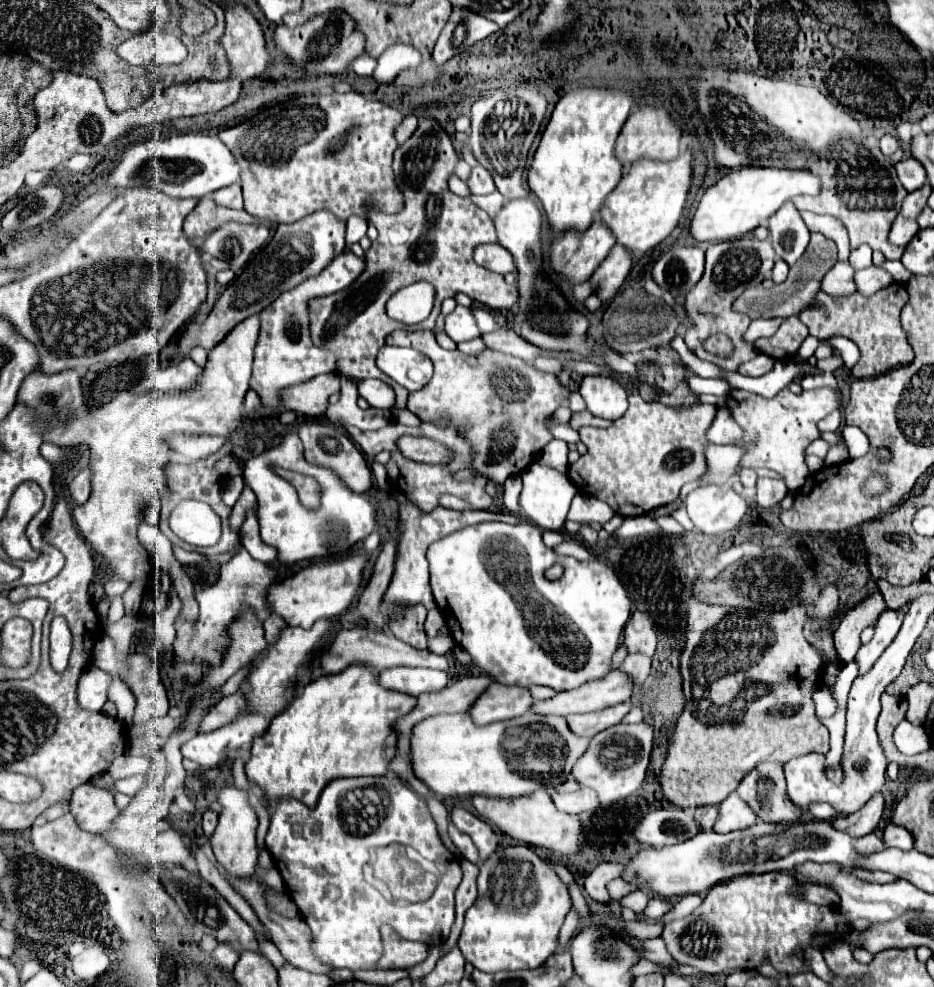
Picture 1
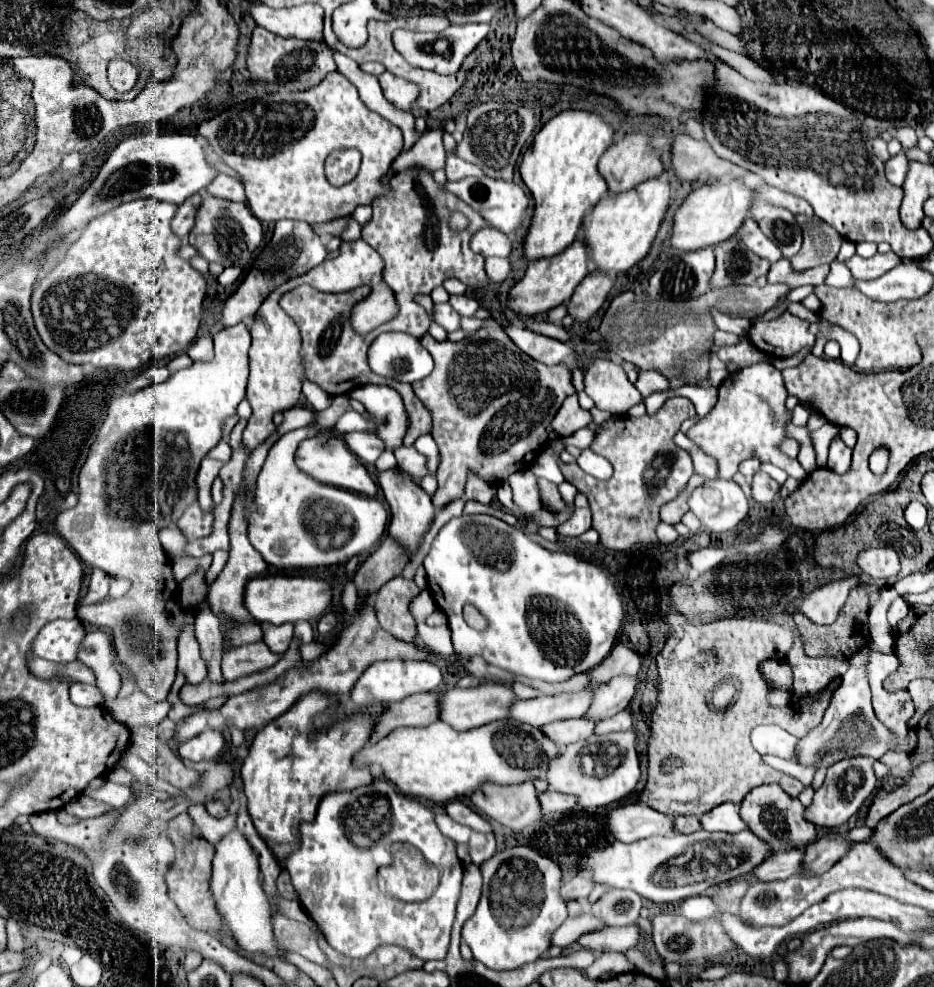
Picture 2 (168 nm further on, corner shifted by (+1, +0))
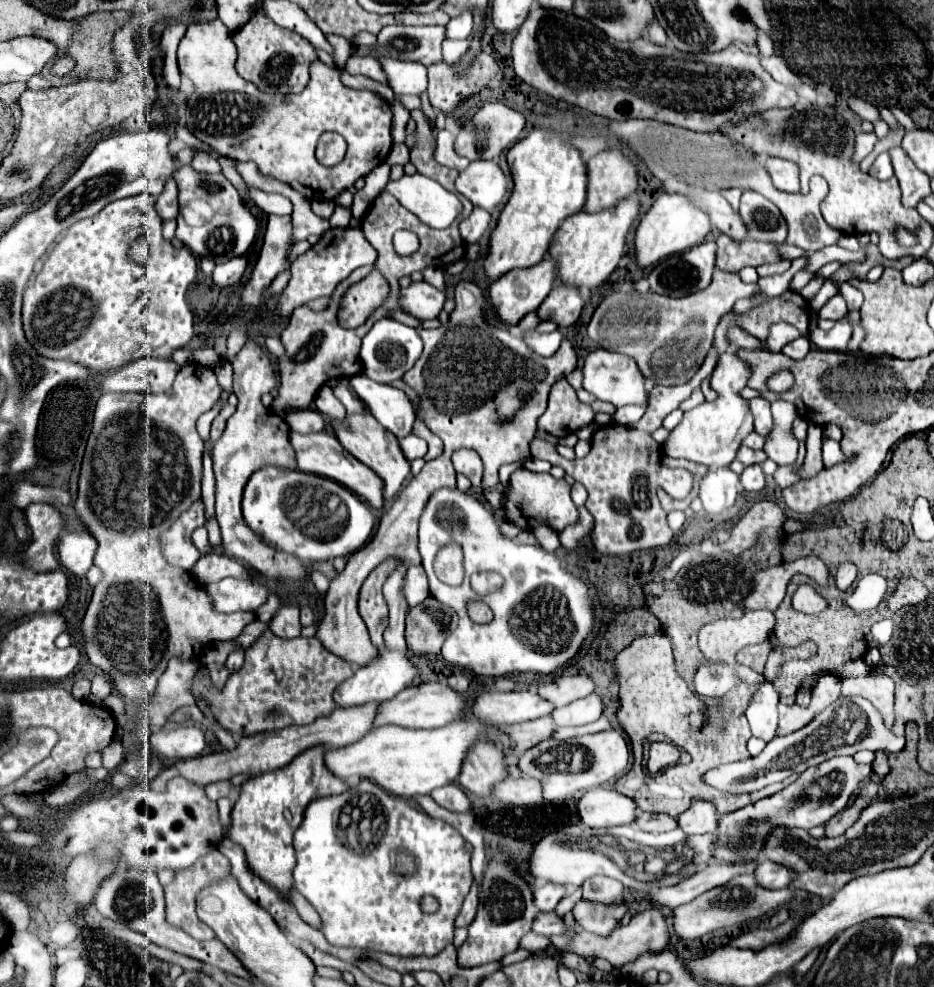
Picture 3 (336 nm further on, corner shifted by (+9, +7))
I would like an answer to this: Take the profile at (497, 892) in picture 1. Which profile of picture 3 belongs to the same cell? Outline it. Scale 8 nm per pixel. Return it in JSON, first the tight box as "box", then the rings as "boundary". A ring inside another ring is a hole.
{"box":[458,856,540,968],"boundary":[[[496,856],[484,874],[482,890],[480,890],[480,906],[476,920],[468,926],[468,940],[458,948],[460,968],[468,966],[484,966],[488,962],[496,962],[502,956],[518,950],[520,938],[530,932],[532,920],[540,910],[534,906],[532,888],[514,874],[514,868],[508,864],[506,856]]]}

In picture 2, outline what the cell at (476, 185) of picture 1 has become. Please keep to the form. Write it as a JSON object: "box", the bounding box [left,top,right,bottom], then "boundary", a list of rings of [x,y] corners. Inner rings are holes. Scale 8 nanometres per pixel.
{"box":[446,155,484,181],"boundary":[[[454,155],[446,157],[446,177],[448,177],[448,181],[460,181],[460,179],[466,179],[466,177],[480,177],[480,175],[484,175],[484,171],[480,171],[480,167],[466,163],[466,161],[462,161]]]}

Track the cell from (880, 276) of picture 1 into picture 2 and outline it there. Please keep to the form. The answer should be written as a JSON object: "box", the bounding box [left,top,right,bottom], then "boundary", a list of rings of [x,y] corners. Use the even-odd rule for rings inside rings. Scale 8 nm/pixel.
{"box":[826,261,856,287],"boundary":[[[832,261],[830,265],[830,275],[826,277],[826,285],[832,285],[832,287],[854,287],[856,279],[852,277],[850,269],[840,263],[840,261]]]}

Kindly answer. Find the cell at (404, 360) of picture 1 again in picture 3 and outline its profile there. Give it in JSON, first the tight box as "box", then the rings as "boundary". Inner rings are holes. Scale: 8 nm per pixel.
{"box":[360,318,422,384],"boundary":[[[382,318],[382,320],[374,322],[372,330],[362,340],[362,348],[360,348],[362,372],[368,378],[372,378],[374,382],[390,384],[390,382],[402,378],[402,374],[414,366],[414,362],[420,358],[420,354],[422,354],[422,340],[418,336],[416,328],[410,328],[392,318]]]}

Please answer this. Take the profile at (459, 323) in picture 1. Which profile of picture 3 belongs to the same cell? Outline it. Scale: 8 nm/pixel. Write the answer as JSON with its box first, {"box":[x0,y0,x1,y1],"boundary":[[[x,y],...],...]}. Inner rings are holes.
{"box":[400,280,444,320],"boundary":[[[424,280],[412,282],[408,288],[400,288],[400,308],[418,320],[436,318],[444,306],[444,300],[444,292]]]}

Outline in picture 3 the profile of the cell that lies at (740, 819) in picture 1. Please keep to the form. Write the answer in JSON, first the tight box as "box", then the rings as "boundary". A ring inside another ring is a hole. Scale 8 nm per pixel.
{"box":[676,800,722,836],"boundary":[[[692,800],[690,808],[684,810],[682,814],[676,816],[678,820],[678,828],[686,834],[686,836],[694,836],[694,834],[708,834],[714,832],[718,826],[718,818],[722,814],[704,800]]]}

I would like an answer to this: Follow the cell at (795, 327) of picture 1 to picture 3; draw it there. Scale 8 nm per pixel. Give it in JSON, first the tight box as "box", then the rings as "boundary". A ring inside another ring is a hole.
{"box":[712,290,810,354],"boundary":[[[786,290],[784,294],[780,294],[776,298],[768,298],[762,304],[756,304],[752,310],[748,310],[744,314],[728,312],[716,328],[712,348],[718,354],[722,354],[726,350],[726,332],[732,326],[746,330],[750,336],[766,340],[768,328],[772,324],[788,322],[804,332],[808,328],[808,318],[810,318],[810,304],[798,292]]]}

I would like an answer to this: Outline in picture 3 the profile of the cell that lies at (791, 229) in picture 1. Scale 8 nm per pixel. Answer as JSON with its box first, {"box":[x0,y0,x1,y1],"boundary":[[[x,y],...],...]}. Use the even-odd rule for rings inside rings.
{"box":[740,190,786,244],"boundary":[[[744,190],[740,198],[740,216],[752,240],[776,244],[786,240],[786,220],[782,218],[780,210],[762,194]]]}

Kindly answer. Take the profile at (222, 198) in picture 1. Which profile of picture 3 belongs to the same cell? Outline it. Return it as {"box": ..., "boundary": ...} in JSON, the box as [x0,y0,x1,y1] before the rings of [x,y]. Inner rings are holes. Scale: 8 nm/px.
{"box":[192,150,220,172],"boundary":[[[194,150],[192,168],[198,172],[220,172],[220,164],[218,164],[216,156],[212,156],[210,152],[204,152],[204,150]]]}

